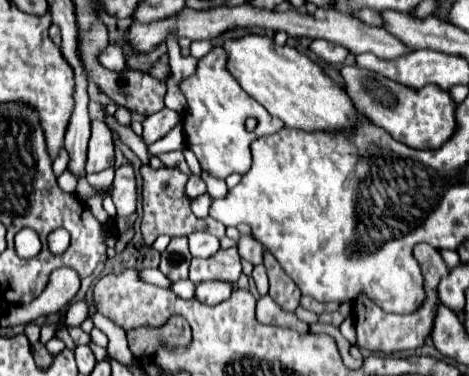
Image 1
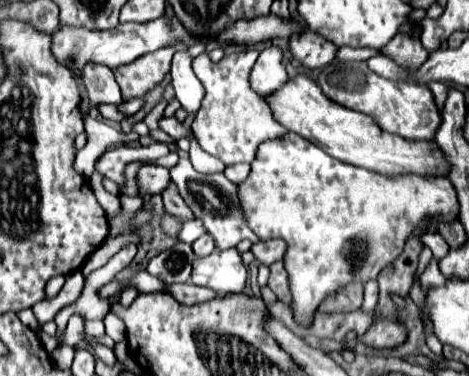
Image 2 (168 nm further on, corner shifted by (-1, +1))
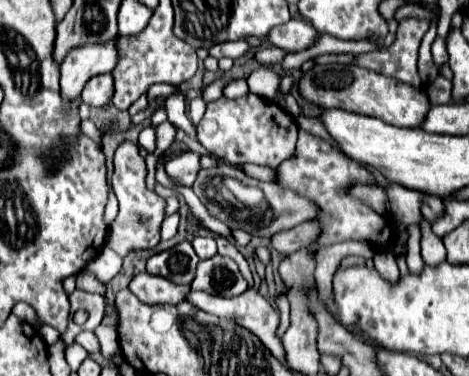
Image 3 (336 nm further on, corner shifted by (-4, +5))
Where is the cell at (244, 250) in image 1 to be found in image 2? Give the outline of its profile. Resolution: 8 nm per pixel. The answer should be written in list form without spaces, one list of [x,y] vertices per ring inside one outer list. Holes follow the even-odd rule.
[[[269,239],[269,241],[259,241],[251,247],[251,253],[263,263],[263,265],[273,265],[275,261],[281,261],[287,251],[287,243],[283,239]]]

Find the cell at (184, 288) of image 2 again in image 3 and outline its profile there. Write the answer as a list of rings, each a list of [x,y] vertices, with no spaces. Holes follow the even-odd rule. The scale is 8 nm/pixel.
[[[138,273],[128,289],[144,303],[182,303],[190,293],[190,285],[176,285],[170,279],[152,273]]]

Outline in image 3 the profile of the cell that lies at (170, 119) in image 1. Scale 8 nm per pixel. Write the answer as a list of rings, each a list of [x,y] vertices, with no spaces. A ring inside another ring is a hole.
[[[172,93],[166,101],[166,111],[168,111],[168,121],[182,129],[190,139],[196,139],[196,127],[194,123],[188,119],[186,115],[186,103],[184,103],[184,95],[182,93]]]

